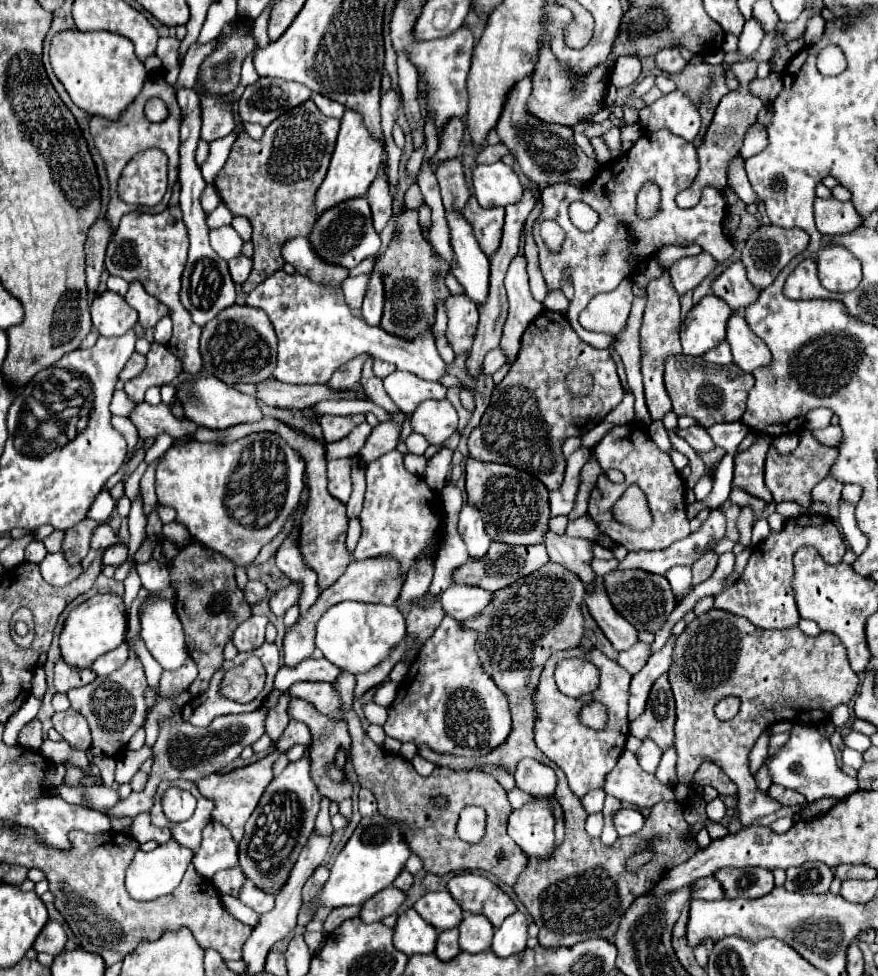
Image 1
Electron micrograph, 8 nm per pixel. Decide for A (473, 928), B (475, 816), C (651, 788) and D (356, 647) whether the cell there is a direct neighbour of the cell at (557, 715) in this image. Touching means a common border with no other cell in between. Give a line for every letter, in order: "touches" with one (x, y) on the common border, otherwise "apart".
A: apart
B: apart
C: touches (612, 768)
D: apart

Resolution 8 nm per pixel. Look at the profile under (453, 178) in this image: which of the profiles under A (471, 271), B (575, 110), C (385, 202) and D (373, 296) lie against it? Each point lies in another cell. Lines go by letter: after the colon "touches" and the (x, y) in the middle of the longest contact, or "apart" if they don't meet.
A: touches (455, 209)
B: apart
C: apart
D: apart

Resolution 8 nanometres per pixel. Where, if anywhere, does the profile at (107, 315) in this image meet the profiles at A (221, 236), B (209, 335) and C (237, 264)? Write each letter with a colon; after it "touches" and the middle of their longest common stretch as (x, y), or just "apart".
A: apart
B: apart
C: apart

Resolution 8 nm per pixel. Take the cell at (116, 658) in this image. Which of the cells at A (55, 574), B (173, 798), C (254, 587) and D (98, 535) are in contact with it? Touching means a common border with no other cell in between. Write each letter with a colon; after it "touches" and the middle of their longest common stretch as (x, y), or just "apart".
A: apart
B: apart
C: apart
D: apart

